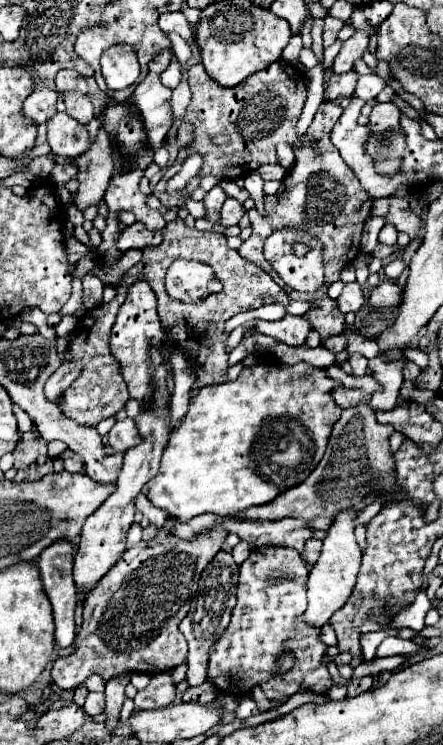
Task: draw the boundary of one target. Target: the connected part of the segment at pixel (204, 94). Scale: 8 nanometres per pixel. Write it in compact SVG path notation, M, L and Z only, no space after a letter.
M278 60L264 70L252 74L242 84L234 88L222 88L206 74L202 64L190 66L188 84L192 90L192 100L184 118L174 120L170 128L170 142L178 140L178 128L182 124L192 124L192 144L178 150L172 166L166 168L162 182L172 178L188 152L198 152L204 156L204 166L200 176L240 176L256 170L262 164L278 164L276 146L278 142L288 142L292 148L300 140L296 136L296 122L302 114L306 102L306 80L304 74L286 60Z

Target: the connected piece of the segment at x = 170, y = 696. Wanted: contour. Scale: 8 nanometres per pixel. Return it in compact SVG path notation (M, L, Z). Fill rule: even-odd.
M166 672L166 674L154 676L150 684L134 696L134 710L142 712L142 710L164 708L174 700L176 700L176 688L174 688L172 676Z

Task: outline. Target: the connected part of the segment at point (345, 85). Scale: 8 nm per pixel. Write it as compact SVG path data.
M354 70L348 72L348 74L332 76L328 86L324 88L324 100L326 102L334 102L338 98L352 96L354 94L354 86L356 86L356 78L358 78L358 72L354 72Z

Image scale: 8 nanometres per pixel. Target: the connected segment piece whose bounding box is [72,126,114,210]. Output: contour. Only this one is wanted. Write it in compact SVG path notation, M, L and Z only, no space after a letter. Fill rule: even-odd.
M100 126L94 144L84 154L72 158L72 164L78 166L78 192L74 198L78 210L98 204L112 180L114 164L110 160L110 136L106 134L104 126Z

